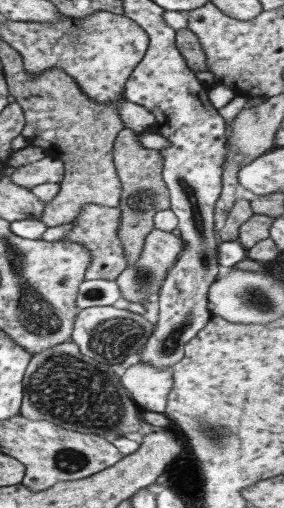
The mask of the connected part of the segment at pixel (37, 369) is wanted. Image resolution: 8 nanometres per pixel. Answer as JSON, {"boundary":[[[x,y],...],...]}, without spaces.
{"boundary":[[[113,306],[80,309],[73,326],[71,342],[66,341],[33,354],[22,381],[23,399],[20,415],[30,420],[47,420],[81,433],[95,434],[111,443],[130,432],[148,431],[147,425],[141,420],[141,410],[165,412],[168,394],[173,387],[171,368],[157,368],[139,362],[128,367],[120,378],[110,369],[110,365],[120,364],[128,356],[136,354],[146,344],[153,326],[145,316],[129,310],[117,310]]]}

